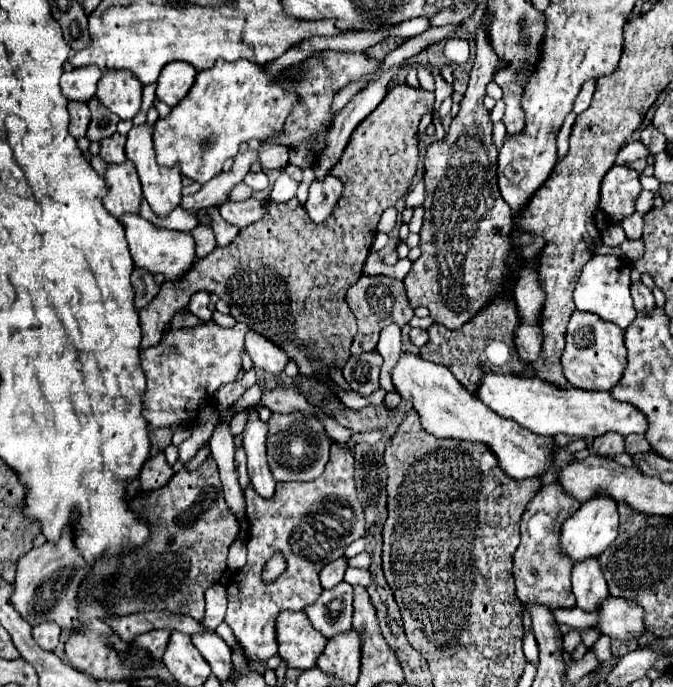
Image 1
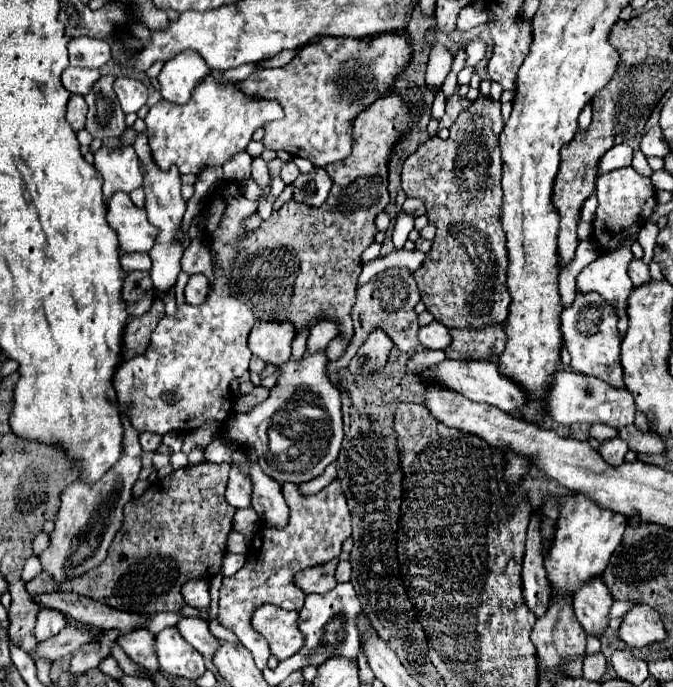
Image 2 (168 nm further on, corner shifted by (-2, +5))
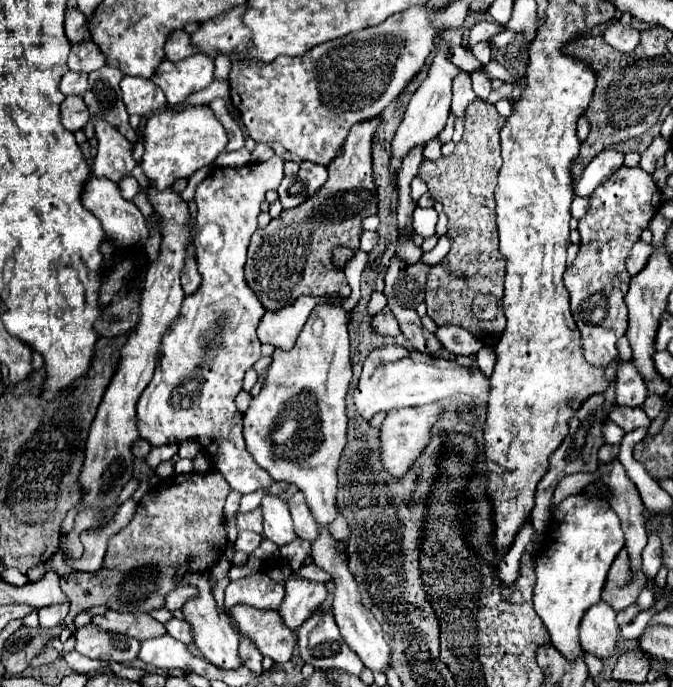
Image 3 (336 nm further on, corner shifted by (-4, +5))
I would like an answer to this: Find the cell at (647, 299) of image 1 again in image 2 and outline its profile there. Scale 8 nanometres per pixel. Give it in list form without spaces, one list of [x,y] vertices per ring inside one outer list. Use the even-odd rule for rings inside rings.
[[[632,261],[630,263],[630,279],[634,283],[634,287],[642,287],[644,283],[650,281],[650,273],[648,273],[648,265],[644,261]]]

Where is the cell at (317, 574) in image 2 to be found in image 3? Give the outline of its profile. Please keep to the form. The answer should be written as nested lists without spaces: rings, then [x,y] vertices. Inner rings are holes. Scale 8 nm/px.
[[[290,577],[286,583],[286,597],[284,603],[278,607],[278,613],[282,617],[282,623],[296,631],[308,615],[326,599],[326,585],[324,583],[310,583],[306,579]]]

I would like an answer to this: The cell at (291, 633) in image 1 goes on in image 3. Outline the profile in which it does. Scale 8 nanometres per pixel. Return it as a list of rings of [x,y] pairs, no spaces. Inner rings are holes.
[[[234,605],[230,611],[240,635],[248,637],[264,657],[268,655],[274,663],[292,659],[296,635],[284,627],[278,611],[264,611],[250,605]]]

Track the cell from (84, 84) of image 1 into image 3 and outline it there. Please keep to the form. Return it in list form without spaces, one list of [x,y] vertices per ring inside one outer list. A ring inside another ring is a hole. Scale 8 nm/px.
[[[68,71],[62,81],[60,81],[60,91],[64,95],[84,95],[88,87],[88,73],[76,73],[76,71]]]

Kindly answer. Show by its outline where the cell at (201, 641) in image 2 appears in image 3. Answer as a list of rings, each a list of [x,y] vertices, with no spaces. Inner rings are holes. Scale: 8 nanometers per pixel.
[[[170,619],[168,621],[168,635],[172,635],[174,639],[190,645],[192,643],[192,635],[190,635],[190,625],[184,619]]]

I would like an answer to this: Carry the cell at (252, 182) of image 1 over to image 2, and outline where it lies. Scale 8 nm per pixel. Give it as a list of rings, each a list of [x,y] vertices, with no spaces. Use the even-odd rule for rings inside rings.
[[[242,151],[242,153],[236,153],[230,163],[226,163],[224,169],[224,177],[230,179],[230,181],[246,181],[250,179],[250,173],[252,173],[252,157]]]

